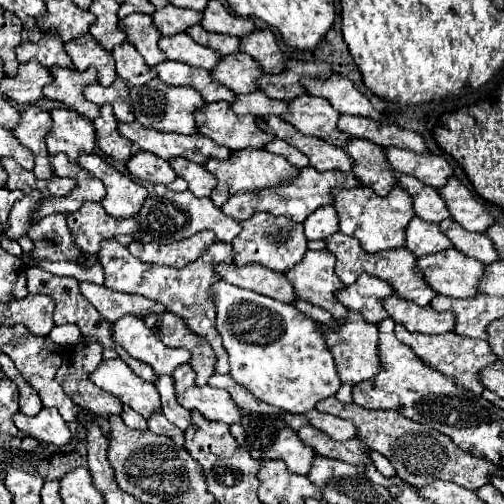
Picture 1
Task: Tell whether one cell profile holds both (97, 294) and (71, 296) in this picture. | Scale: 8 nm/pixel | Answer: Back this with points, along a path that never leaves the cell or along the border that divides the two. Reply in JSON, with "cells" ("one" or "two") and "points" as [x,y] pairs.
{"cells":"two","points":[[80,282],[79,289],[82,291],[83,297],[88,299],[88,302],[91,302],[93,307],[105,319],[113,323]]}

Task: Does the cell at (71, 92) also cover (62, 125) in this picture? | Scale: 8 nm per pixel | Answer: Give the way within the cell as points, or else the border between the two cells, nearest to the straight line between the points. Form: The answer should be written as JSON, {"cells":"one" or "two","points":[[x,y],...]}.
{"cells":"two","points":[[65,106],[66,108],[75,110],[76,114],[81,115],[81,117],[89,119],[89,121],[93,122]]}

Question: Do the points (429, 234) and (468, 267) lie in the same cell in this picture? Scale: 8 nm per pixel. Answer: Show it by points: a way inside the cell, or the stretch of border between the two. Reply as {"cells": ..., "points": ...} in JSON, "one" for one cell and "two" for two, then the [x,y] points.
{"cells":"two","points":[[418,258],[423,258],[427,255],[439,253],[439,251],[446,251],[447,249],[454,248]]}

